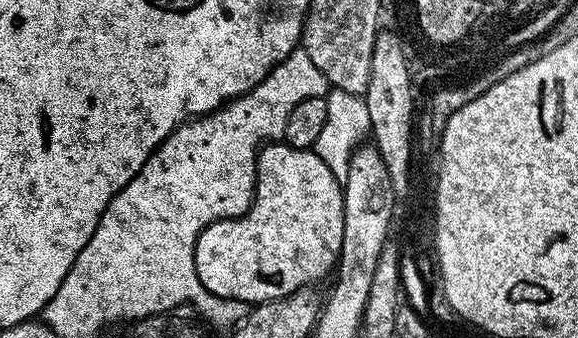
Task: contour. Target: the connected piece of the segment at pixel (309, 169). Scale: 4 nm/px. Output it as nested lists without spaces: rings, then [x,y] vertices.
[[[272,140],[260,147],[260,154],[256,157],[256,191],[252,197],[252,206],[240,218],[227,218],[221,222],[210,224],[198,236],[196,241],[196,255],[194,264],[200,277],[200,284],[210,291],[215,291],[222,298],[234,298],[237,302],[245,304],[259,304],[269,302],[275,298],[284,298],[293,294],[295,290],[316,284],[319,278],[324,278],[337,265],[342,248],[342,228],[344,227],[344,191],[342,186],[334,178],[330,168],[318,158],[313,149],[303,150],[287,146],[282,140]]]

